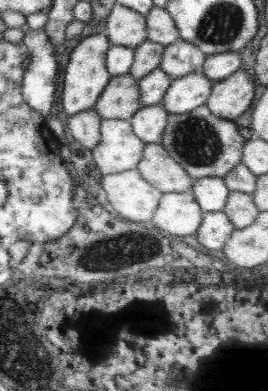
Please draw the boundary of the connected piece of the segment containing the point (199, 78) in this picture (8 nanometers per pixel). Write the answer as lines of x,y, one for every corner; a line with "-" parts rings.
202,71
175,78
159,105
169,114
181,114
206,105
213,93
212,80

